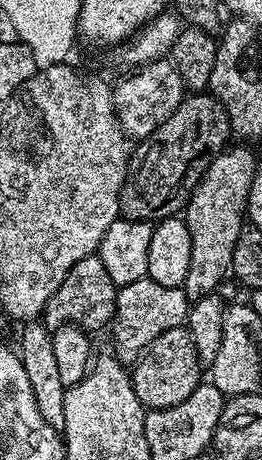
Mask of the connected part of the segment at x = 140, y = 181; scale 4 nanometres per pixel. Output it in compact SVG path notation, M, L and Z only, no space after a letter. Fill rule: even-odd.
M210 92L188 93L177 112L134 147L119 197L120 215L135 222L178 215L191 199L201 176L205 176L209 164L213 164L231 137L229 116L223 105Z

